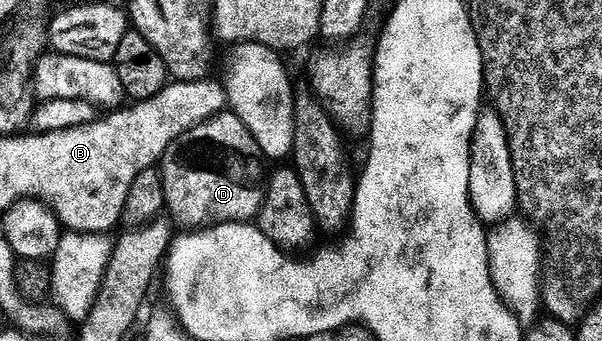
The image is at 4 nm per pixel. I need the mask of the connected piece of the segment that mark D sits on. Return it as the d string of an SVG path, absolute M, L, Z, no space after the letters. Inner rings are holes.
M231 111L204 121L187 135L179 146L180 154L173 161L165 160L162 165L167 210L171 216L184 224L184 227L207 227L225 221L251 222L264 206L266 188L265 158L262 156L254 135Z

